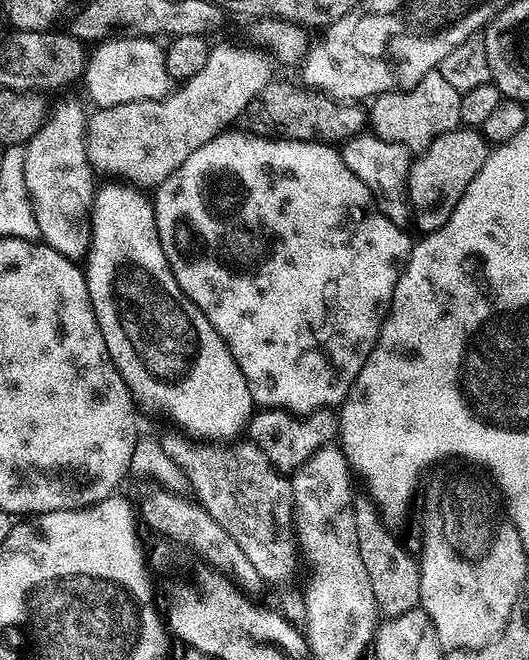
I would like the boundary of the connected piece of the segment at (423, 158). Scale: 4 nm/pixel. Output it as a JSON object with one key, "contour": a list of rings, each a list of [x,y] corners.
{"contour":[[[461,126],[434,138],[427,150],[413,159],[408,175],[408,201],[412,204],[414,228],[416,224],[420,234],[446,226],[450,214],[454,214],[454,206],[458,206],[458,198],[466,194],[466,186],[474,182],[474,174],[486,166],[489,151],[483,131]]]}

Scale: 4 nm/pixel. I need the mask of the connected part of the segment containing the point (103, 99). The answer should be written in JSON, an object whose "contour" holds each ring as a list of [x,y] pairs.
{"contour":[[[121,35],[119,38],[105,40],[99,45],[97,52],[93,51],[84,69],[83,87],[88,87],[88,96],[96,108],[109,108],[135,100],[162,100],[173,91],[172,75],[166,70],[164,48],[155,39],[142,36]]]}

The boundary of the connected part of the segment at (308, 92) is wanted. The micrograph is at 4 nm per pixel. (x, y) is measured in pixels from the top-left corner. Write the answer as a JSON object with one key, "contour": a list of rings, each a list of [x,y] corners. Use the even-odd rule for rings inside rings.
{"contour":[[[273,79],[260,91],[258,109],[268,124],[277,128],[286,140],[315,140],[321,144],[335,145],[361,135],[366,128],[366,112],[359,103],[341,102],[325,92],[307,86],[295,88],[284,80]]]}

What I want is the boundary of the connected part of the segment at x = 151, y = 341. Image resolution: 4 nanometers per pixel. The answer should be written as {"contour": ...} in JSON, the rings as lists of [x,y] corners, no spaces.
{"contour":[[[105,184],[92,202],[92,247],[86,257],[86,275],[96,321],[122,382],[143,411],[165,412],[180,428],[201,428],[212,442],[239,437],[254,415],[250,386],[218,330],[178,286],[158,238],[153,201],[135,186]]]}

